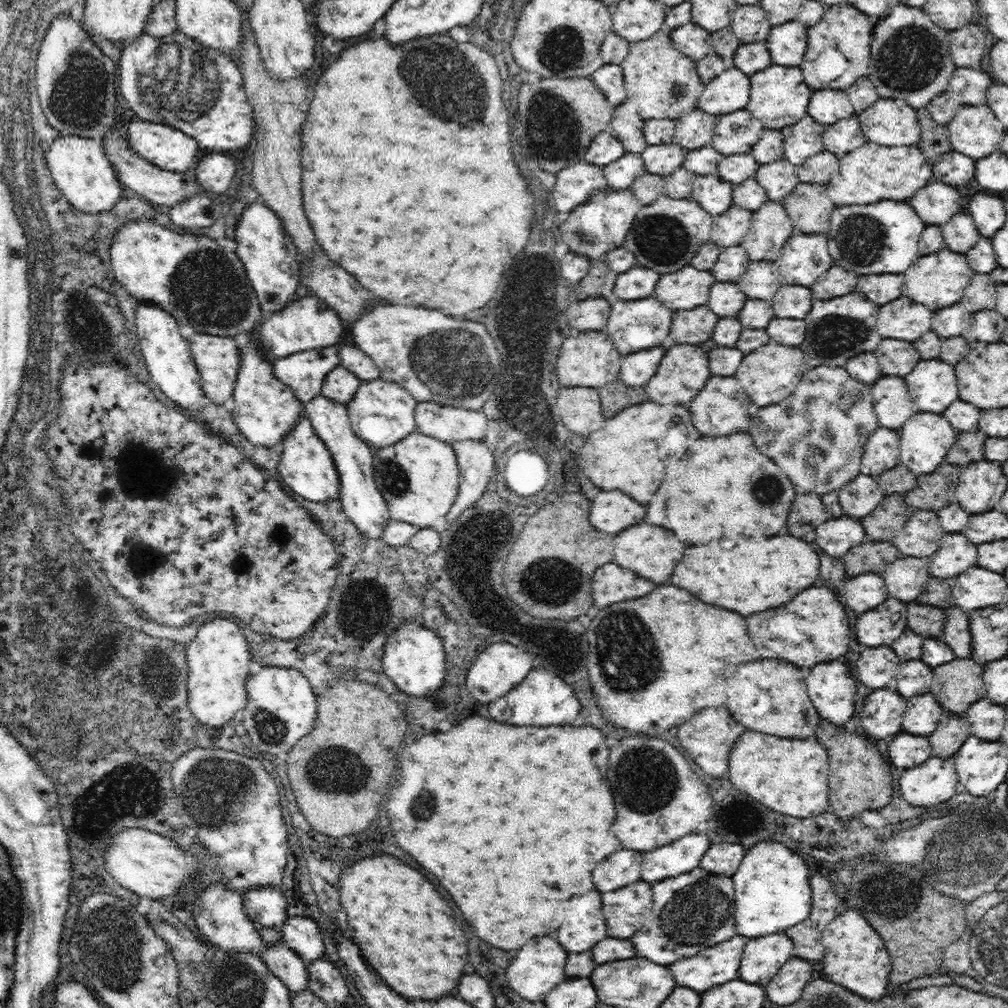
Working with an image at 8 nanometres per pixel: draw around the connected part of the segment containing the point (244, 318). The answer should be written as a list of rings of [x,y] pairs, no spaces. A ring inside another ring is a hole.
[[[138,218],[126,222],[124,226],[120,226],[120,230],[118,230],[116,236],[114,236],[114,239],[112,240],[110,254],[114,274],[118,282],[123,285],[124,290],[138,299],[141,304],[158,306],[162,310],[172,314],[177,320],[179,327],[190,324],[190,326],[193,326],[194,330],[200,334],[227,337],[230,336],[230,334],[236,336],[236,334],[240,334],[240,332],[250,332],[250,330],[254,330],[256,324],[262,322],[262,316],[260,316],[260,312],[262,312],[261,304],[259,303],[259,298],[248,278],[247,272],[244,272],[244,263],[241,260],[238,260],[238,256],[236,256],[235,252],[228,252],[228,250],[222,250],[220,246],[216,246],[216,242],[212,242],[212,238],[194,238],[194,236],[190,236],[190,234],[179,234],[171,229],[154,224],[152,220]]]

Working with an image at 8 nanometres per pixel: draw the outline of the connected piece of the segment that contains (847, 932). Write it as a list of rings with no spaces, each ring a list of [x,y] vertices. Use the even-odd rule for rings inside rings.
[[[850,908],[844,910],[840,916],[836,916],[822,934],[822,944],[826,948],[824,956],[824,972],[828,978],[836,984],[846,986],[848,990],[868,998],[868,1000],[880,1000],[886,992],[892,962],[886,954],[882,938],[876,934],[876,930],[866,922],[858,910]]]

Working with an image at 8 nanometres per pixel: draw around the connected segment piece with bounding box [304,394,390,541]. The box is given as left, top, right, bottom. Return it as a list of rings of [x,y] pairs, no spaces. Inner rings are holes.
[[[321,394],[304,404],[316,434],[324,441],[332,455],[338,477],[340,477],[340,496],[346,516],[358,527],[358,530],[373,541],[382,539],[386,522],[390,520],[389,510],[373,475],[374,449],[360,440],[352,430],[346,403],[332,401]]]

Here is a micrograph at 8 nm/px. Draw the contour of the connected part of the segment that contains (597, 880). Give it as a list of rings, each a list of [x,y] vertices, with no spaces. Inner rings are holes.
[[[618,850],[600,862],[594,872],[594,886],[602,893],[610,893],[616,888],[628,886],[640,880],[642,854],[636,850]]]

